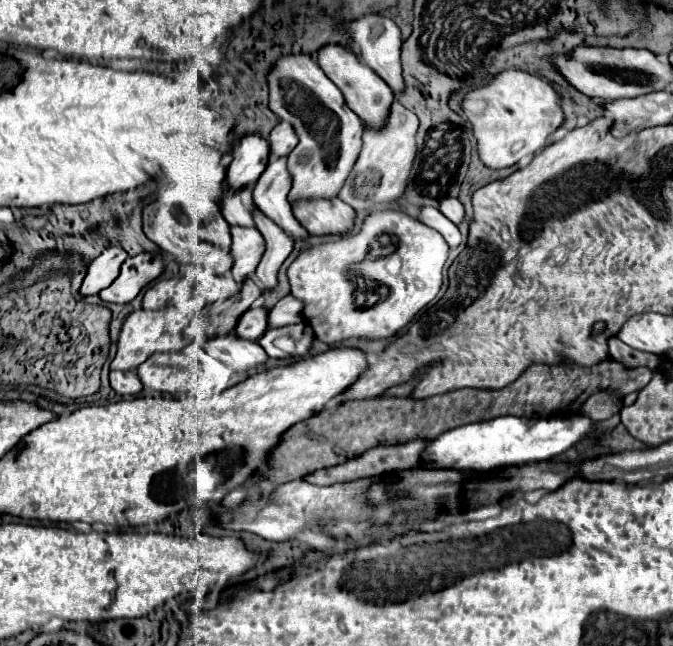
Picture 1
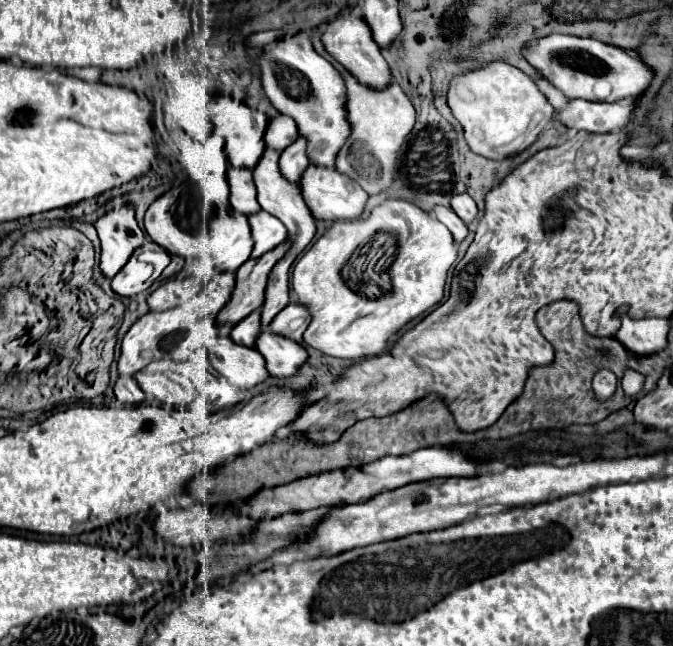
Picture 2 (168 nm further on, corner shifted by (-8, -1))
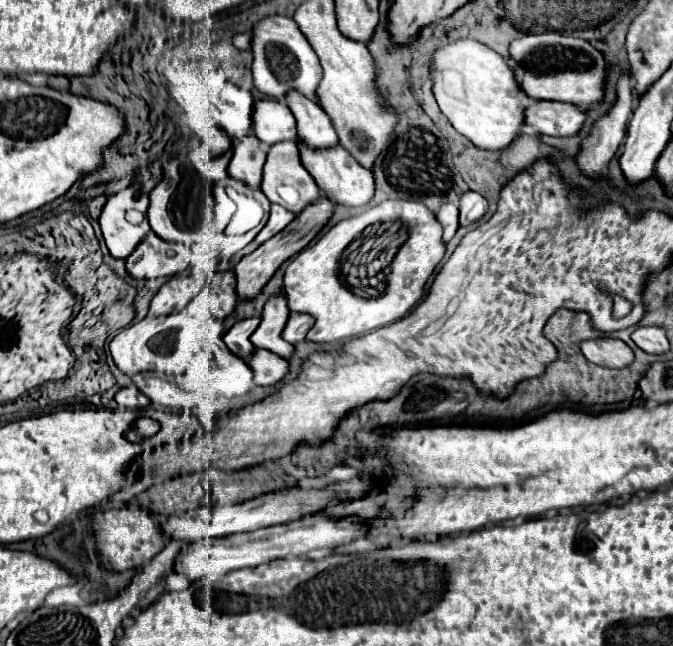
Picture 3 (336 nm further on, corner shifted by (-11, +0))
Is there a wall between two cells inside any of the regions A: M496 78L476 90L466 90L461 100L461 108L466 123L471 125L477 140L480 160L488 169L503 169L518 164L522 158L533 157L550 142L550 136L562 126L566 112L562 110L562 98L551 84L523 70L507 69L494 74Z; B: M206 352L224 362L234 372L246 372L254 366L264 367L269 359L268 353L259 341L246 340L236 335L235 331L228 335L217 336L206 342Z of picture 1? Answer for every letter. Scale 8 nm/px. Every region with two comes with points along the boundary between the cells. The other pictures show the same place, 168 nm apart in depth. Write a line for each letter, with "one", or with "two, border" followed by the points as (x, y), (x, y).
A: one
B: one

